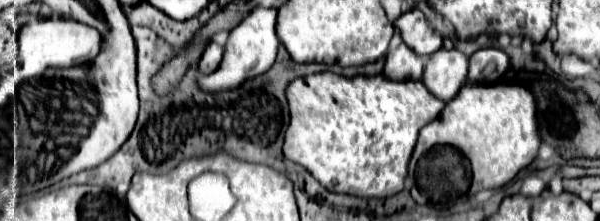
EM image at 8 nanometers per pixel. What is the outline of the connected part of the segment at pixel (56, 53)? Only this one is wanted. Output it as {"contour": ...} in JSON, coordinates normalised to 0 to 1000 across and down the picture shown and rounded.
{"contour":[[[75,86],[68,104],[42,113],[32,158],[35,285],[62,285],[72,303],[122,303],[152,276],[165,240],[168,167],[155,122],[118,86]]]}

